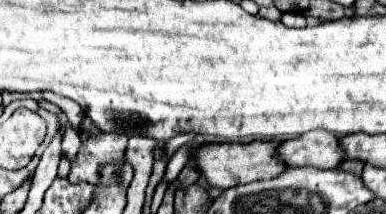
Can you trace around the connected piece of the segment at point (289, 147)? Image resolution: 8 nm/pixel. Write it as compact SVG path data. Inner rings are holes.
M309 131L303 137L279 143L275 155L289 167L333 169L343 161L339 137L329 131Z

